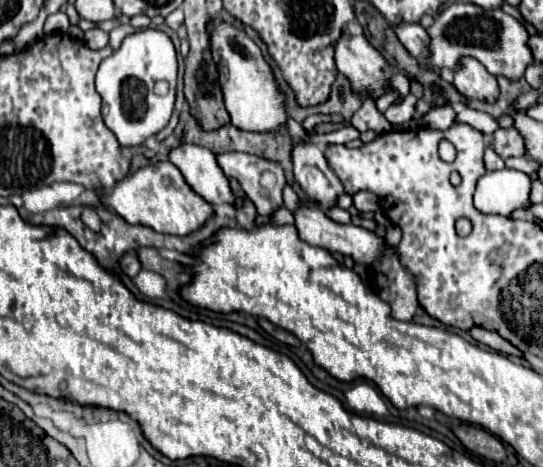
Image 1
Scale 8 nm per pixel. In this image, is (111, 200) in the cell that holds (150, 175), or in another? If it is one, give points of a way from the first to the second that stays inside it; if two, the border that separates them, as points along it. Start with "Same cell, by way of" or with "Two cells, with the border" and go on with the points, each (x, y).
Same cell, by way of (130, 187)

